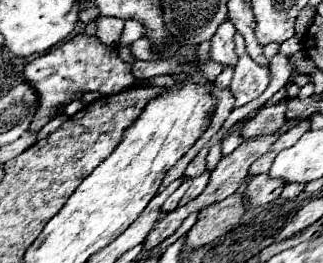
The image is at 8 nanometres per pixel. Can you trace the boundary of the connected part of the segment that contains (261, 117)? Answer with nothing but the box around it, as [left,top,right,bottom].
[243,101,285,139]

